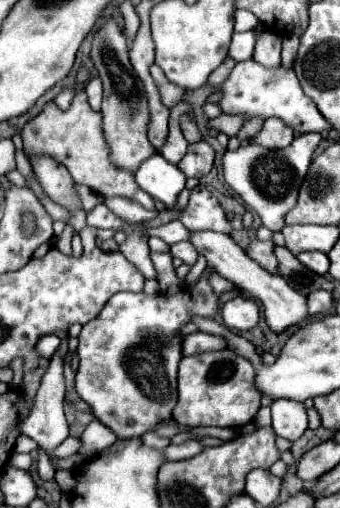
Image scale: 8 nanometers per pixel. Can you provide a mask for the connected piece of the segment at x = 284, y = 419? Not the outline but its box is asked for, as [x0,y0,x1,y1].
[271,400,307,440]

